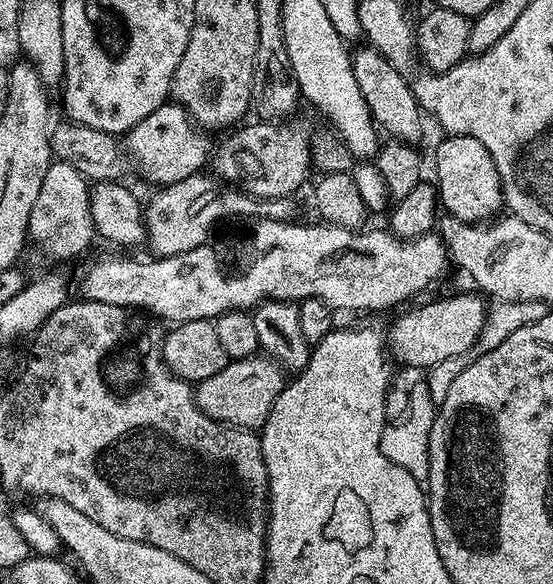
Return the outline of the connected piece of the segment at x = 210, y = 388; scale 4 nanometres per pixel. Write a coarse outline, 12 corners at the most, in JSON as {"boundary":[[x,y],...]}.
{"boundary":[[263,354],[200,381],[213,420],[257,430],[285,385]]}

